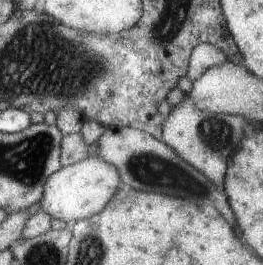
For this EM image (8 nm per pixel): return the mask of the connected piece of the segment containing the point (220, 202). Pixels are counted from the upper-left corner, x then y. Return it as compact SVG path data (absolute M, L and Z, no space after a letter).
M130 127L105 129L96 142L99 147L99 158L115 166L122 187L143 193L160 193L178 197L197 205L209 204L231 226L239 240L242 239L241 232L228 206L226 195L221 188L217 188L201 172L186 164L165 142Z

